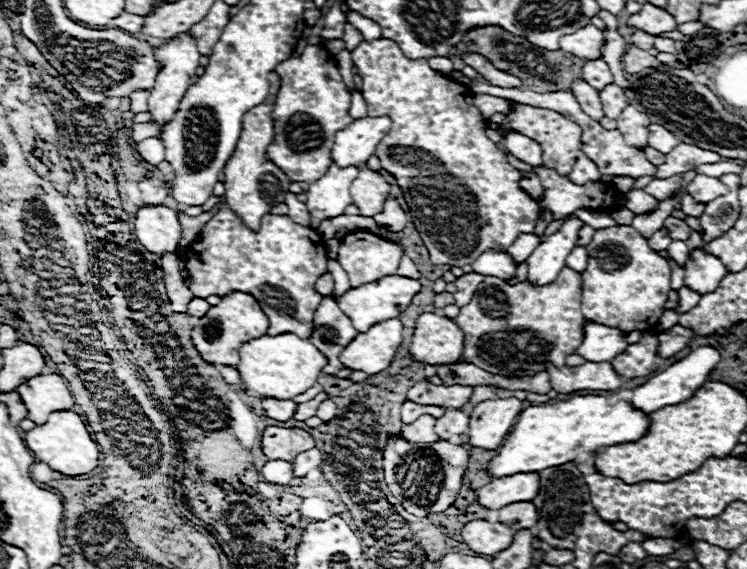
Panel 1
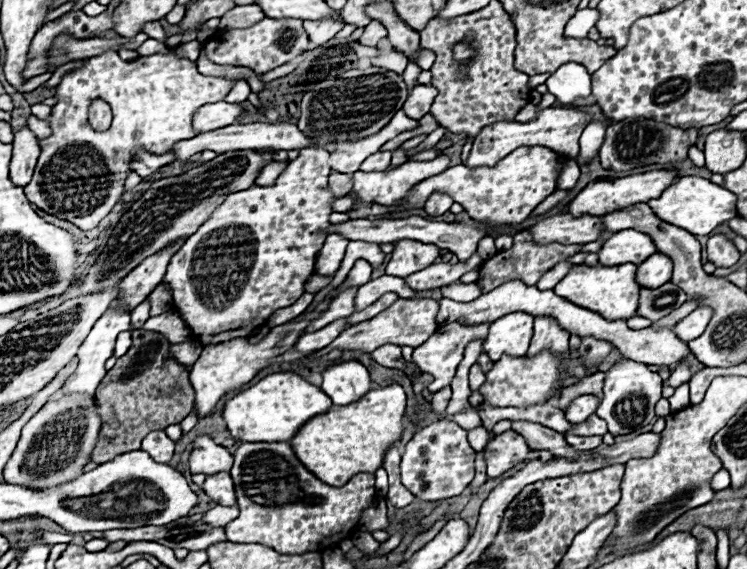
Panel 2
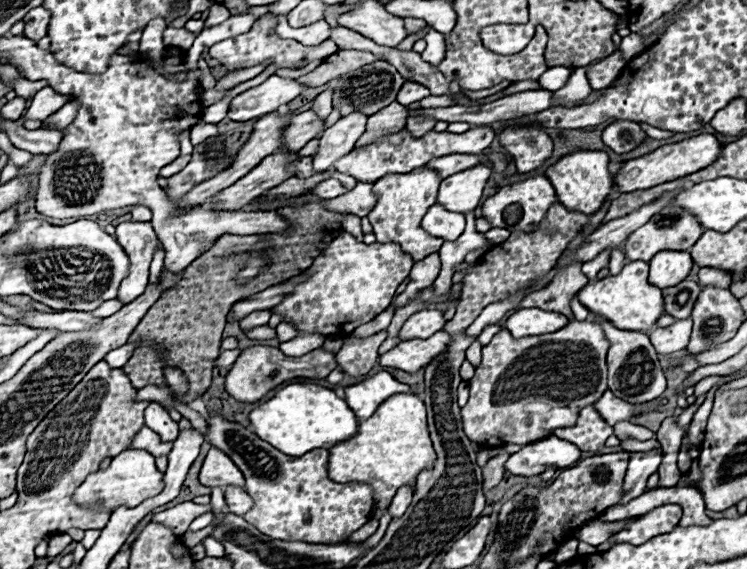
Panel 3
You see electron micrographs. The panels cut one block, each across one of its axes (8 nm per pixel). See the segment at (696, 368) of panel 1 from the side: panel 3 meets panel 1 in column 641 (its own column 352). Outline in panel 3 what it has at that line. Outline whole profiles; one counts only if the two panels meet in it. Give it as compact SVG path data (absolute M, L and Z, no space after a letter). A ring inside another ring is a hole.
M378 372L360 384L348 386L346 388L346 402L360 420L366 420L376 412L376 408L384 400L388 400L388 396L406 394L406 392L410 392L408 384L398 382L388 372Z

